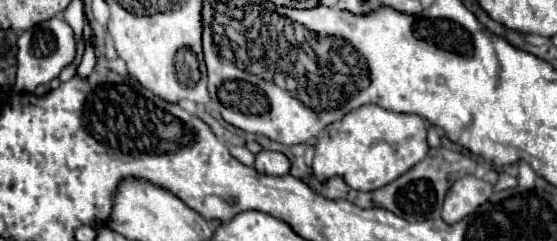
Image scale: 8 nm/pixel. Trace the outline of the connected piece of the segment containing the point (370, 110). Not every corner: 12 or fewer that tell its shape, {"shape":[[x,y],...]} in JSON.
{"shape":[[361,105],[315,143],[313,175],[379,189],[427,155],[419,115]]}

